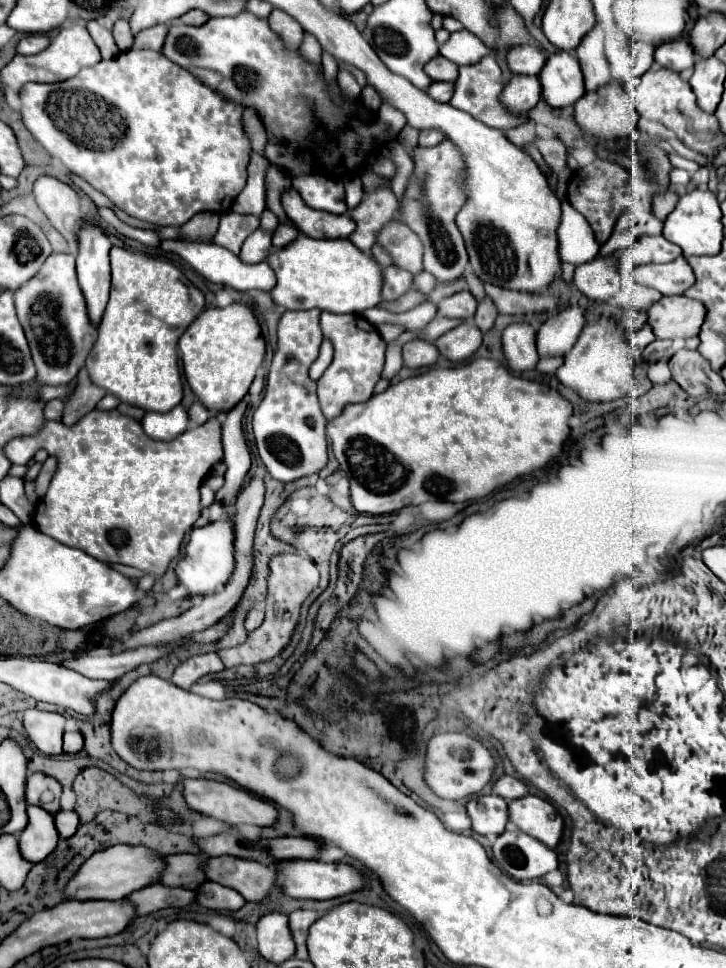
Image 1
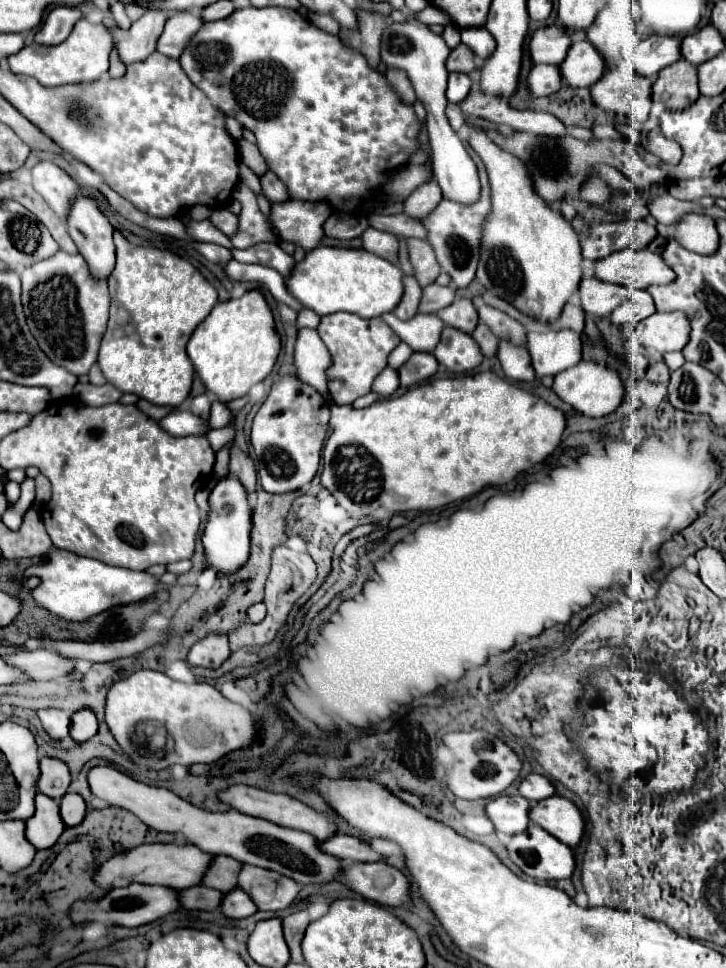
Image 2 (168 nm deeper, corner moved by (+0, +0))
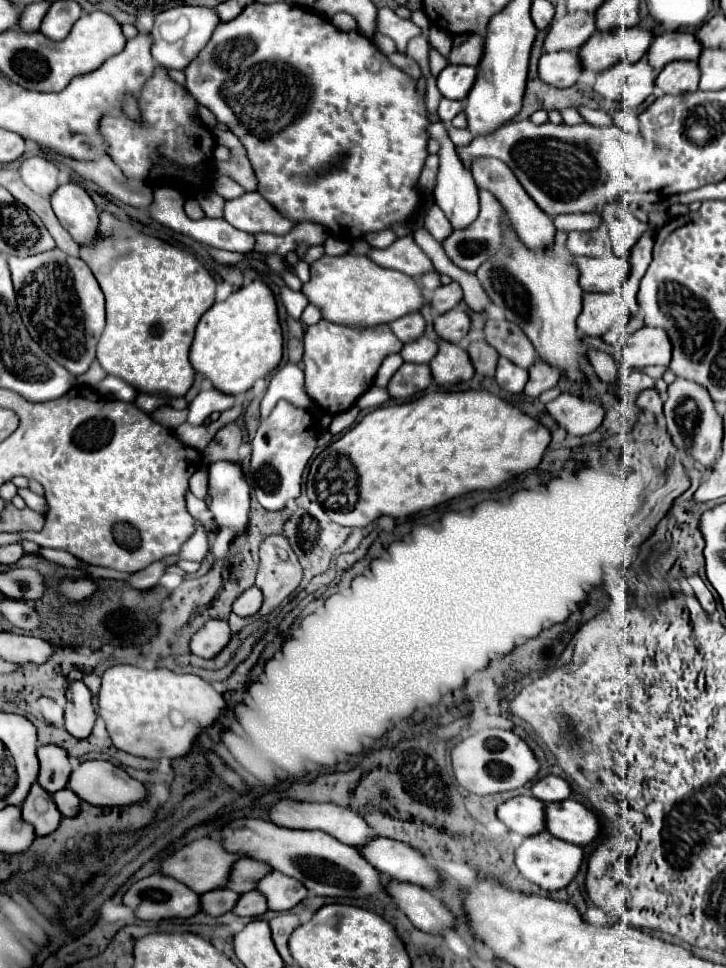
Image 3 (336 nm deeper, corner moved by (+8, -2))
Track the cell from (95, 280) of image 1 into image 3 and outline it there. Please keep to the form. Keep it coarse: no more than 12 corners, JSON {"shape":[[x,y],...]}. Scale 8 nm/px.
{"shape":[[60,185],[50,201],[58,221],[88,247],[100,215],[80,185]]}

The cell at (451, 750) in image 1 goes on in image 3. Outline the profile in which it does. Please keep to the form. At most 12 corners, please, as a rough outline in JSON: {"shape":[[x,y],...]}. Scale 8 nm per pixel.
{"shape":[[482,729],[450,749],[458,785],[490,795],[538,773],[510,731]]}

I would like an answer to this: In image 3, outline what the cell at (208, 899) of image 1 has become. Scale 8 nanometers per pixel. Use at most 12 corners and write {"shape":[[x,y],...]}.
{"shape":[[258,891],[242,893],[232,913],[258,917],[266,911],[266,901]]}

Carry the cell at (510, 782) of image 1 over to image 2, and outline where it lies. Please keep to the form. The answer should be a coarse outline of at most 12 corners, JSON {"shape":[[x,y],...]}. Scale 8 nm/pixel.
{"shape":[[538,773],[520,783],[520,793],[528,801],[556,795],[550,779]]}

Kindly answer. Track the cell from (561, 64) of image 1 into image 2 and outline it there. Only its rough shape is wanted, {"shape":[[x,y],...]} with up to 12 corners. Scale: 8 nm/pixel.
{"shape":[[586,37],[572,43],[560,71],[566,85],[590,87],[606,61]]}

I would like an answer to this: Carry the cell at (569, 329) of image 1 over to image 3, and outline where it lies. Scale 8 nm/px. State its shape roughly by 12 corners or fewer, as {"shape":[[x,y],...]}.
{"shape":[[540,359],[528,369],[524,393],[538,397],[560,379],[560,369]]}

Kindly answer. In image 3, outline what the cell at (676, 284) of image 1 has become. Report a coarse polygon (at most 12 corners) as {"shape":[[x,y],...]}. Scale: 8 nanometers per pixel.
{"shape":[[576,257],[584,291],[612,293],[628,279],[628,259]]}

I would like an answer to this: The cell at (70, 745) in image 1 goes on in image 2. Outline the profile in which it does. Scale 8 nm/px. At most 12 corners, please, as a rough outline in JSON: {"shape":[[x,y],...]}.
{"shape":[[84,707],[72,715],[70,735],[82,743],[98,731],[98,719]]}

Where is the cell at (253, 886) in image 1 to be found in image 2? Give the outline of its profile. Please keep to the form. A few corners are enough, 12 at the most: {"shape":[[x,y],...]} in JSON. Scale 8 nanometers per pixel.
{"shape":[[250,865],[238,883],[260,911],[286,909],[302,889],[294,879]]}

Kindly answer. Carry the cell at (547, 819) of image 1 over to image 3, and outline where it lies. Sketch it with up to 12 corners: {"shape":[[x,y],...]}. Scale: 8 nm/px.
{"shape":[[582,803],[546,805],[546,831],[586,845],[598,819]]}

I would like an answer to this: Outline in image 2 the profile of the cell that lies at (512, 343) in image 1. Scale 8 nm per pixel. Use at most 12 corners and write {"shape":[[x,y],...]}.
{"shape":[[500,341],[498,359],[508,379],[536,379],[526,347]]}

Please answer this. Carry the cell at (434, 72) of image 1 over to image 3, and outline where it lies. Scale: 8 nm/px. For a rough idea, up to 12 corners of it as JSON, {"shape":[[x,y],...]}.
{"shape":[[456,35],[448,63],[476,67],[484,37]]}

